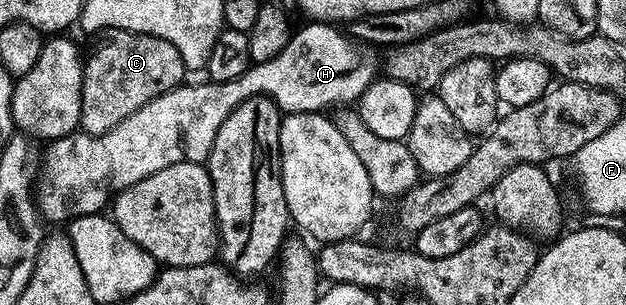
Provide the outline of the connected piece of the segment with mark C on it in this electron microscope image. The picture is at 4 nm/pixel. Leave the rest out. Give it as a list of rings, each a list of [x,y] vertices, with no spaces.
[[[109,29],[96,36],[93,48],[83,59],[80,130],[87,135],[107,133],[119,121],[131,117],[147,101],[182,86],[185,62],[171,41],[140,35],[134,31]]]

